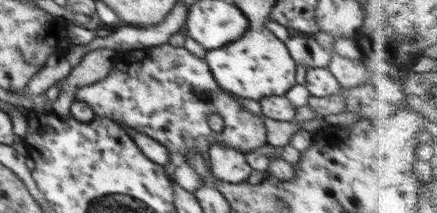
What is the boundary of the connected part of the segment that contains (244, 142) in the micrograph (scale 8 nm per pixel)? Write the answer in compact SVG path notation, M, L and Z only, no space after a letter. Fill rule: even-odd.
M152 44L150 48L124 51L124 55L118 55L113 61L110 73L100 81L88 86L78 88L75 100L82 100L94 108L94 113L99 118L108 118L120 124L122 127L136 130L161 143L169 153L168 163L165 163L165 171L177 185L188 192L196 192L206 183L206 180L194 169L187 158L187 151L194 153L206 153L213 143L219 141L223 146L233 147L236 151L246 153L254 151L267 144L267 129L262 117L250 113L251 109L244 109L240 101L224 95L224 91L216 85L214 77L210 75L210 69L204 59L194 57L184 47L172 47L163 44ZM218 113L224 120L224 128L221 134L214 132L208 124L208 116Z

